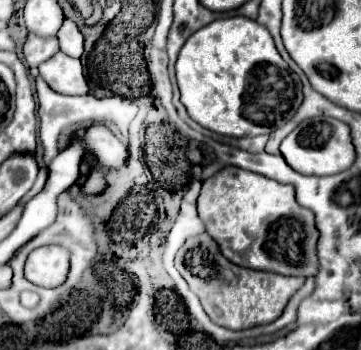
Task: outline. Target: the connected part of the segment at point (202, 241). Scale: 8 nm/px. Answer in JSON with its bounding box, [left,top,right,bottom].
[175,234,305,330]

